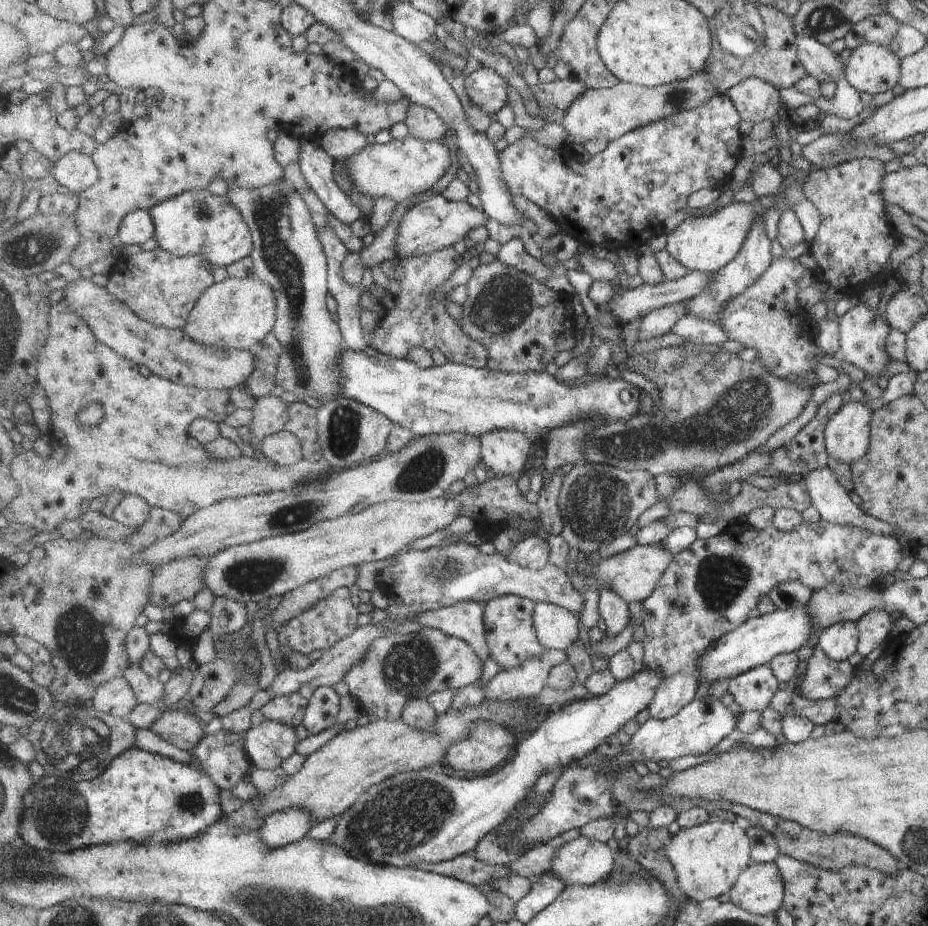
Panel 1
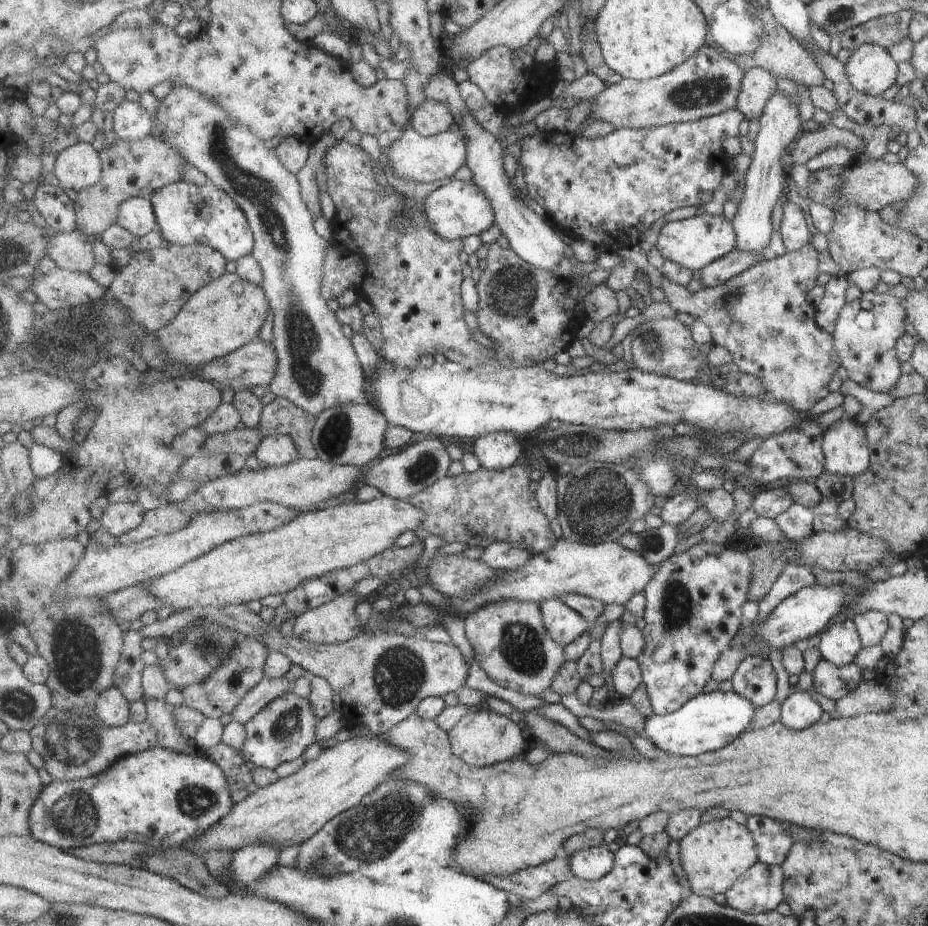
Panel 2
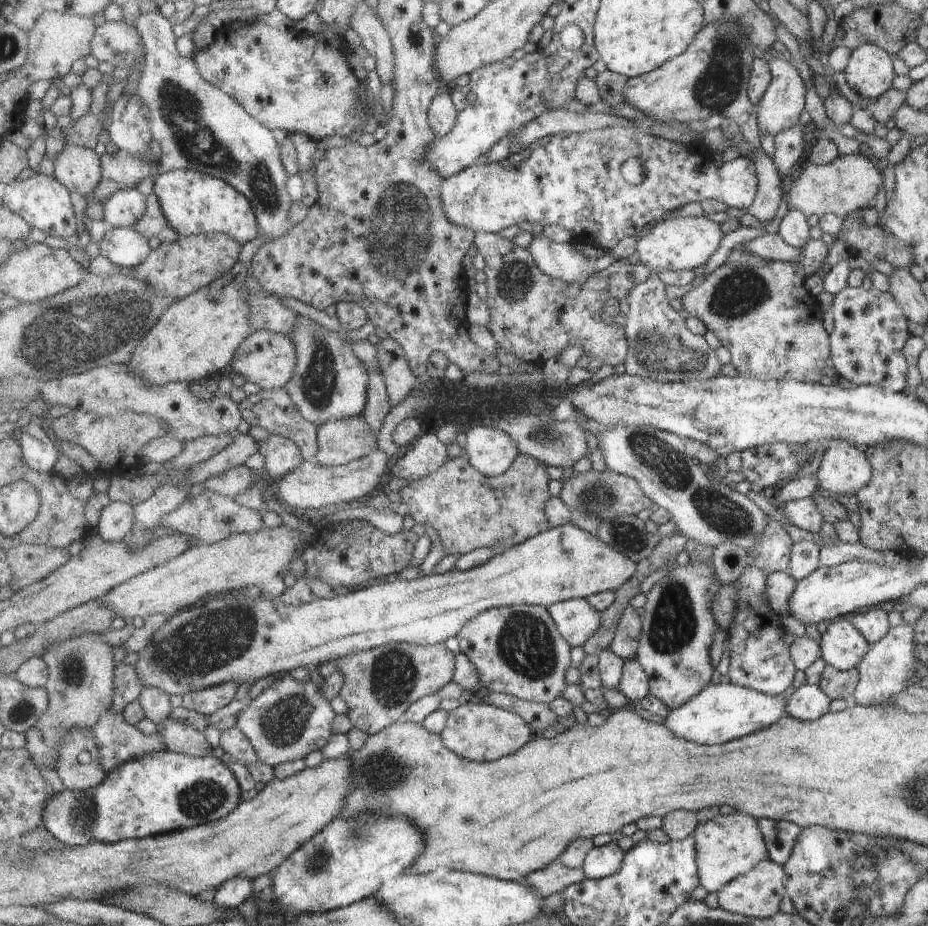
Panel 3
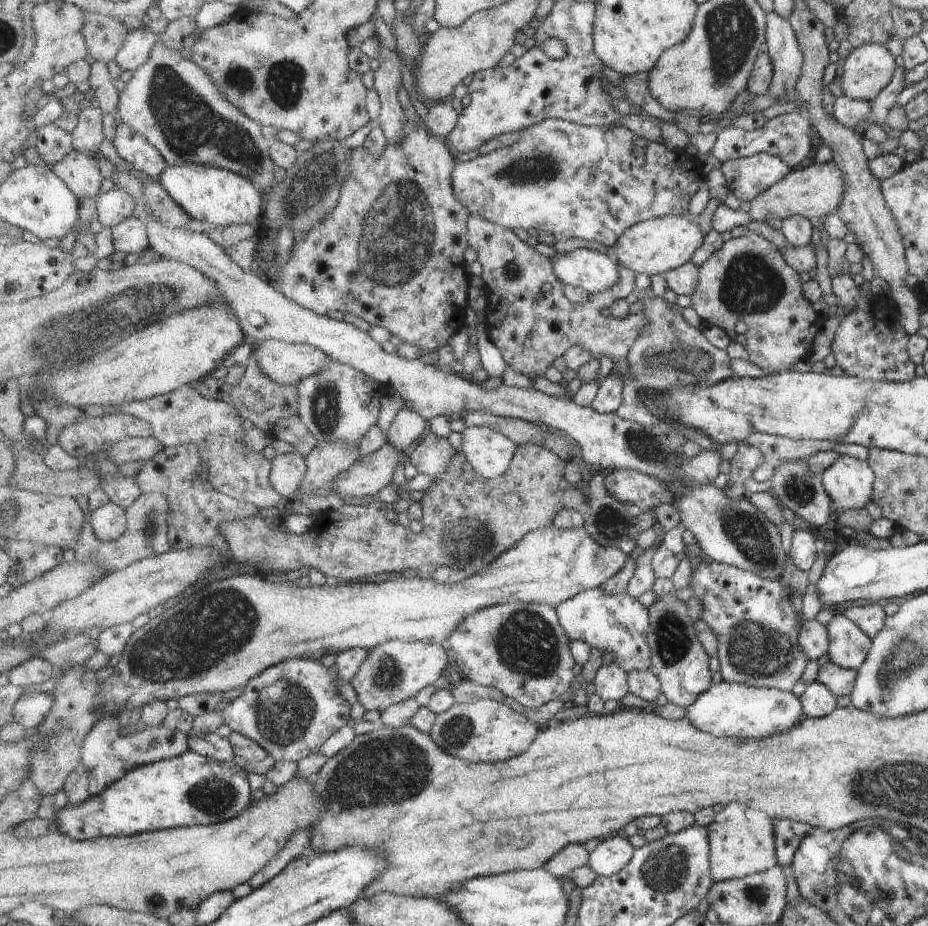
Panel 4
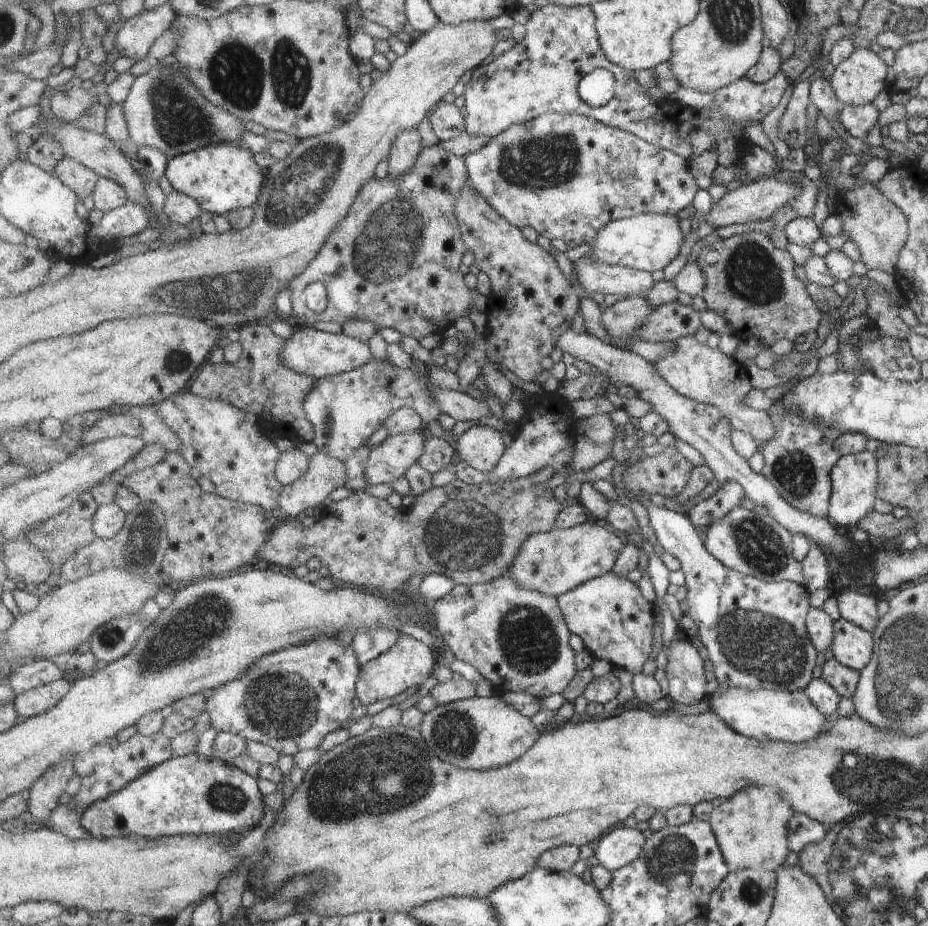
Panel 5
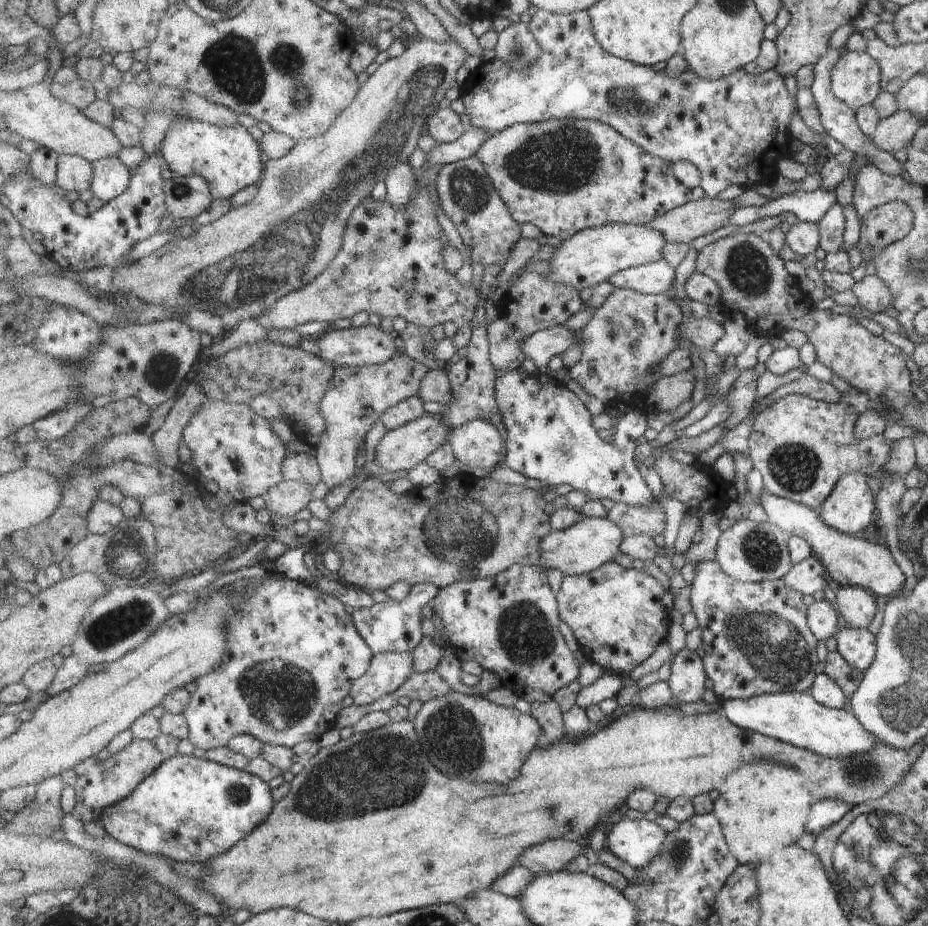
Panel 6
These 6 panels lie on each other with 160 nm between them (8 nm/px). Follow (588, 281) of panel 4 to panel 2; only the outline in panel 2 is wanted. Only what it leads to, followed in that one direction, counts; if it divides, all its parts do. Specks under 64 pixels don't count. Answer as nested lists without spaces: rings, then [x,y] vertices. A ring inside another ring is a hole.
[[[448,65],[446,68],[442,68],[441,74],[435,76],[429,82],[428,99],[439,100],[453,110],[453,116],[456,117],[455,122],[459,124],[459,130],[465,132],[465,142],[467,142],[469,152],[467,168],[477,186],[481,186],[483,192],[492,201],[496,213],[496,224],[508,239],[510,249],[515,250],[521,256],[521,259],[528,264],[552,272],[556,266],[559,266],[561,260],[567,258],[565,256],[565,246],[567,244],[561,240],[558,232],[554,232],[547,222],[539,218],[540,213],[536,214],[532,207],[527,206],[514,184],[511,184],[511,180],[507,176],[507,170],[505,170],[505,164],[503,164],[505,152],[503,146],[501,146],[501,137],[496,137],[491,132],[487,132],[475,120],[473,114],[467,108],[467,104],[463,102],[461,94],[459,94],[459,86],[450,74],[450,67]]]

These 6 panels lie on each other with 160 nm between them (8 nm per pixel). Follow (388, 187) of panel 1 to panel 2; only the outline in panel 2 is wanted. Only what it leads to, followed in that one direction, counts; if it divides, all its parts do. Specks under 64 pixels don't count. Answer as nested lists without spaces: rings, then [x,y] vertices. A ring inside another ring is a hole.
[[[412,128],[395,137],[391,150],[384,153],[394,174],[399,178],[421,183],[452,179],[459,168],[467,167],[469,154],[465,132],[449,130],[436,136],[423,137]]]

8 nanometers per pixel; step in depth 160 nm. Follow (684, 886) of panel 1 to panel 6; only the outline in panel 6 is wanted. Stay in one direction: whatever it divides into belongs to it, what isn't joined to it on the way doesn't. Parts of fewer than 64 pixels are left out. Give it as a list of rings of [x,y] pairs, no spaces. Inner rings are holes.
[[[750,761],[739,765],[725,778],[725,784],[717,788],[717,800],[712,802],[711,814],[716,817],[721,830],[739,865],[757,866],[766,863],[778,847],[796,844],[803,834],[804,824],[812,808],[814,798],[804,787],[806,776],[789,765],[777,765],[776,761]]]

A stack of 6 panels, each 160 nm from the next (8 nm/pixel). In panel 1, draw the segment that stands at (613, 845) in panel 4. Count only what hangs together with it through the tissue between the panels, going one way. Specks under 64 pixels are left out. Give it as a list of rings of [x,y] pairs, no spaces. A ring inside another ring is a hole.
[[[579,836],[557,850],[551,871],[570,884],[593,886],[607,881],[615,868],[614,850],[605,842]]]

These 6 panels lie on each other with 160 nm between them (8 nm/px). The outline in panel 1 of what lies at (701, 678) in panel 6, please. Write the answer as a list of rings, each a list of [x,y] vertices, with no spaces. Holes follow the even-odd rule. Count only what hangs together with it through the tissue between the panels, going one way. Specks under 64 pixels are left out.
[[[823,519],[814,524],[802,523],[793,528],[791,532],[779,532],[769,526],[765,531],[757,531],[751,535],[747,535],[744,538],[729,536],[729,534],[719,533],[713,538],[701,540],[698,539],[690,548],[687,548],[684,552],[677,554],[673,558],[673,563],[669,564],[669,568],[665,570],[664,576],[661,576],[660,583],[657,584],[657,589],[653,592],[653,595],[642,602],[644,607],[643,612],[643,623],[642,627],[646,635],[642,640],[642,644],[645,648],[645,657],[643,666],[647,668],[653,668],[661,674],[661,687],[657,690],[656,699],[653,700],[652,704],[649,704],[649,714],[652,718],[658,720],[666,720],[675,716],[678,716],[689,704],[692,704],[697,696],[697,688],[701,684],[701,659],[704,658],[705,652],[713,644],[717,642],[717,639],[721,638],[727,632],[732,631],[748,620],[747,613],[752,608],[757,607],[757,602],[761,600],[763,594],[768,594],[769,590],[774,590],[777,584],[781,582],[789,582],[789,580],[797,580],[803,584],[804,588],[807,588],[810,592],[815,592],[819,588],[823,588],[827,582],[835,582],[835,584],[857,584],[857,586],[871,586],[873,580],[878,576],[885,576],[885,574],[892,574],[896,570],[897,564],[903,559],[901,556],[902,545],[900,542],[891,537],[890,535],[877,535],[872,534],[863,528],[858,528],[849,524],[843,526],[837,526],[835,524],[830,524]]]

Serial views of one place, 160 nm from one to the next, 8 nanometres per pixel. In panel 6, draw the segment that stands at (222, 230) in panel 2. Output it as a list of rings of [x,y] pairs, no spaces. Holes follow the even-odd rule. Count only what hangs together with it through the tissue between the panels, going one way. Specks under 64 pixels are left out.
[[[188,118],[174,121],[161,153],[174,176],[201,175],[210,184],[214,199],[231,199],[244,188],[259,184],[264,172],[263,147],[241,125],[220,126]]]

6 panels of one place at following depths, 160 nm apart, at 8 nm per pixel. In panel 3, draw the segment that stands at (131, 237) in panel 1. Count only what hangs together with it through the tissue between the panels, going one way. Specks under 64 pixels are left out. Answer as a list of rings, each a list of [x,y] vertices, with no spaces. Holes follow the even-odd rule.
[[[124,189],[115,192],[105,204],[105,221],[109,228],[133,227],[148,210],[148,196],[142,190]]]

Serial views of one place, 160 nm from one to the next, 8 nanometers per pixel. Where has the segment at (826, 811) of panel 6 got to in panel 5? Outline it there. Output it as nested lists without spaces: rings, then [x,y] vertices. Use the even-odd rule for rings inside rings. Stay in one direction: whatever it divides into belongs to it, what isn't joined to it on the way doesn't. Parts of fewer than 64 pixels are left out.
[[[793,814],[786,822],[786,829],[789,850],[798,853],[806,844],[819,842],[828,826],[811,820],[807,815]]]

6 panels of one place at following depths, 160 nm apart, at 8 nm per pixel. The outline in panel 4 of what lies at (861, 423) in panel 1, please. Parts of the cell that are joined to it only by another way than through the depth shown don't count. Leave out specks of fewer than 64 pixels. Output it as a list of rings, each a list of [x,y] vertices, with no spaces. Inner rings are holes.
[[[839,455],[824,468],[820,481],[837,509],[861,509],[869,502],[874,474],[866,461],[849,455]]]

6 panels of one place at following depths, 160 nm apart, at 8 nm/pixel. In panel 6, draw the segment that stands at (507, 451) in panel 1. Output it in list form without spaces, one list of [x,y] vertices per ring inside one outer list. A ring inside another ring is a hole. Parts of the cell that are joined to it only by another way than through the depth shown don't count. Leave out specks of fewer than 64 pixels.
[[[475,419],[454,427],[448,440],[459,465],[469,465],[483,472],[504,462],[504,433],[489,421]]]

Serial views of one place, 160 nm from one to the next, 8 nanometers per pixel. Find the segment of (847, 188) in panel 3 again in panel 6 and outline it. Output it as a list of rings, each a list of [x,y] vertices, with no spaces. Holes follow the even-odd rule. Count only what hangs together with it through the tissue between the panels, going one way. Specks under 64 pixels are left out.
[[[704,197],[654,218],[648,225],[665,235],[669,244],[687,242],[729,225],[729,216],[738,209],[733,202]]]

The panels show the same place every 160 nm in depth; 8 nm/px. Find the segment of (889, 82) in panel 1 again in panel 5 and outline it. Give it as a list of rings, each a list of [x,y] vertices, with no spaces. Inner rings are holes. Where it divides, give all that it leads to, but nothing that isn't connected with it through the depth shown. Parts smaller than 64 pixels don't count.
[[[855,49],[833,70],[829,78],[832,93],[840,104],[871,103],[884,90],[887,66],[870,49]]]

